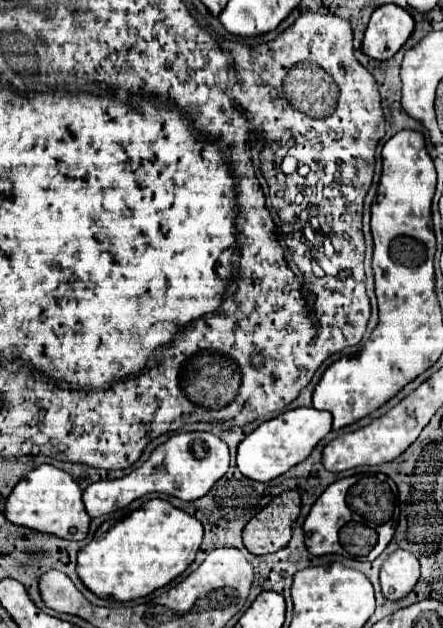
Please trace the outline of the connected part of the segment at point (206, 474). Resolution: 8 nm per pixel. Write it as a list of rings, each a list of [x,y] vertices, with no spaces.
[[[206,431],[178,433],[160,447],[156,447],[148,461],[134,469],[130,475],[124,475],[120,479],[102,479],[88,485],[88,489],[84,491],[84,505],[90,517],[100,517],[114,513],[130,505],[134,499],[140,499],[142,495],[154,491],[174,495],[182,501],[196,501],[204,497],[210,491],[210,487],[228,471],[228,463],[228,445],[220,437]]]

